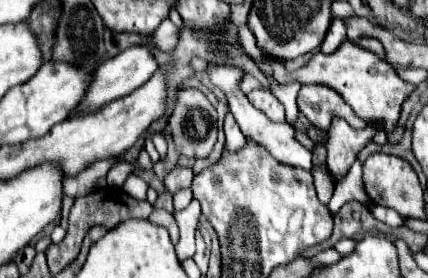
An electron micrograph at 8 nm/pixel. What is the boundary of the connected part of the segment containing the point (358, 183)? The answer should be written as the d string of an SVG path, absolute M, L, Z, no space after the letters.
M358 158L353 162L349 174L343 178L341 184L335 186L333 192L333 200L327 204L331 214L337 214L337 210L343 206L343 202L349 200L359 200L359 202L369 202L367 200L367 192L363 188L362 165Z

